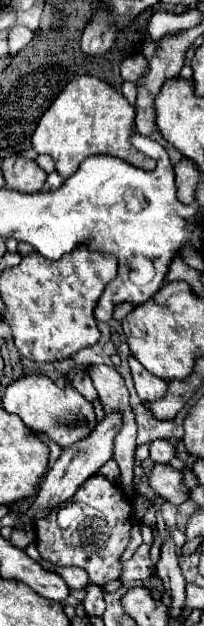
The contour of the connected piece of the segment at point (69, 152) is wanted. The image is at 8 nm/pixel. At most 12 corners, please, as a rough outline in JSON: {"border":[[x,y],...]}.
{"border":[[76,77],[42,115],[32,149],[62,179],[90,155],[152,171],[128,141],[134,107]]}

